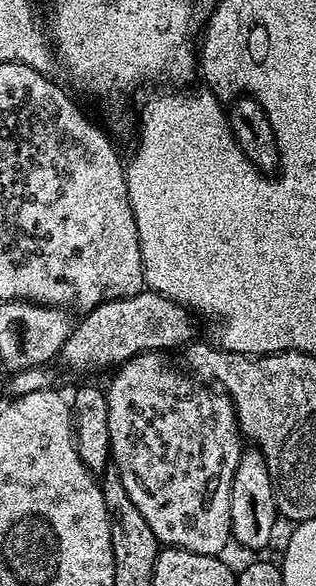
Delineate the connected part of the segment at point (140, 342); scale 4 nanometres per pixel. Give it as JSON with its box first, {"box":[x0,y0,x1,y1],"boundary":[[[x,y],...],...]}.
{"box":[60,290,197,372],"boundary":[[[142,290],[139,294],[104,300],[99,306],[88,309],[85,316],[73,325],[73,332],[62,346],[60,362],[77,372],[93,372],[96,368],[120,366],[141,352],[156,352],[177,348],[196,341],[197,324],[194,313],[171,298],[157,292]]]}

